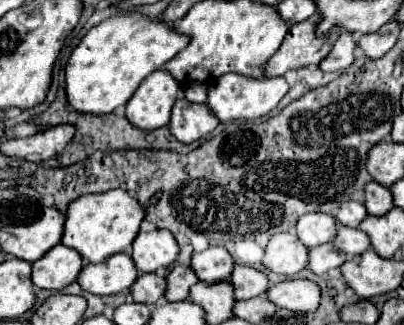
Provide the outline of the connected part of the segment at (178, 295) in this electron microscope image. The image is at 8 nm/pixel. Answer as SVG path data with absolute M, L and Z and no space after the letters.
M176 265L172 267L168 275L168 289L166 289L166 299L168 301L184 301L190 295L190 287L198 283L198 277L190 267Z

